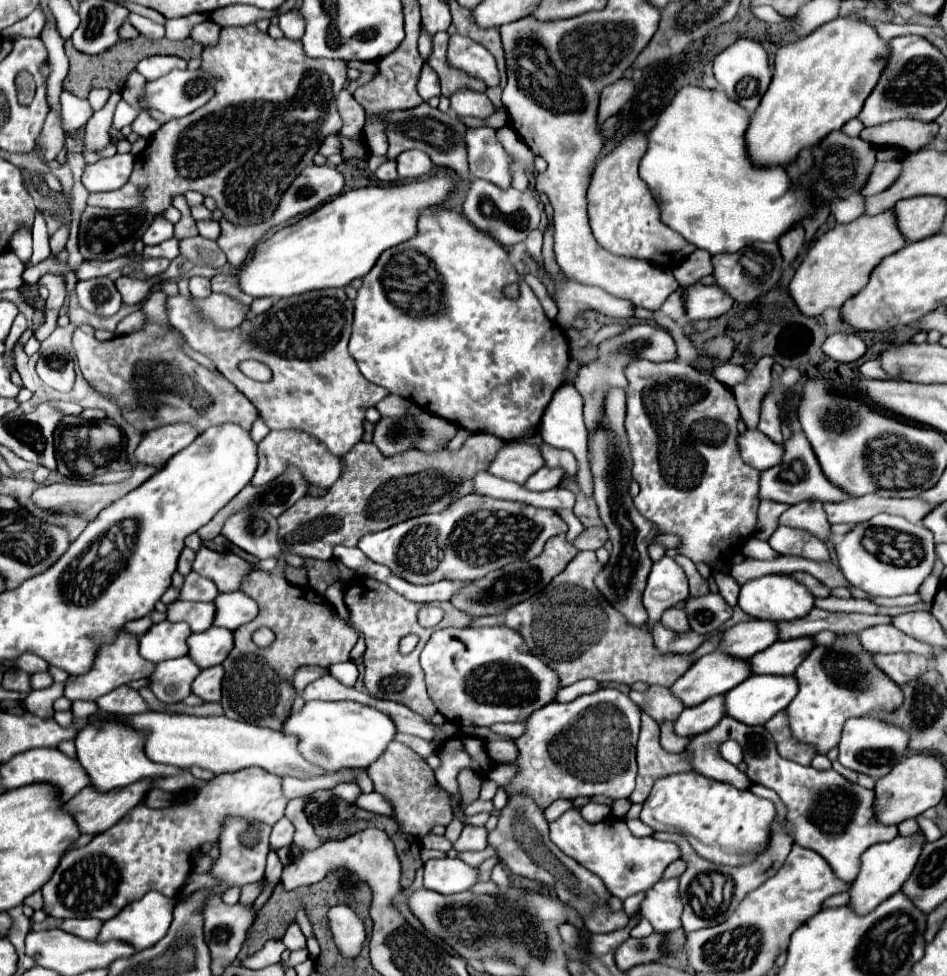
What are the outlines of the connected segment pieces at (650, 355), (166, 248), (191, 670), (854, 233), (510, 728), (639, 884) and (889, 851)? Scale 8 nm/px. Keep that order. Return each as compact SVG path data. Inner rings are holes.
M638 324L638 326L632 326L630 330L626 330L620 336L604 340L598 346L598 362L586 364L578 370L572 384L576 386L576 390L584 398L584 422L586 422L588 430L594 430L596 426L600 426L606 390L610 386L626 388L626 376L624 376L626 362L630 362L630 358L636 358L638 354L640 354L640 358L646 358L646 360L658 360L658 362L674 360L676 358L676 344L666 330L662 330L658 326L650 326L650 324Z
M173 237L155 246L145 246L140 253L133 250L127 256L134 254L140 254L144 258L167 258L171 261L180 254L179 240Z
M188 656L164 660L156 664L154 674L150 676L150 690L166 704L180 702L192 694L192 682L198 674L200 668Z
M894 208L884 210L876 216L860 216L850 224L836 224L822 238L814 242L806 258L794 272L788 292L800 306L802 314L818 316L826 308L840 308L846 300L856 296L870 280L872 270L882 262L882 258L896 254L908 244L896 224Z
M514 722L514 724L494 724L490 726L490 730L494 730L496 734L504 734L504 736L512 736L512 738L518 738L526 732L526 722Z
M576 808L566 810L550 824L550 838L564 854L576 858L576 862L582 862L590 872L598 874L606 888L622 900L648 890L662 878L664 870L680 858L680 848L674 842L662 842L652 836L636 838L626 822L616 816L608 816L598 824L588 824Z
M916 832L912 836L898 834L890 842L878 842L874 846L870 846L862 854L862 870L850 888L850 906L858 914L866 914L866 912L872 912L886 898L896 894L902 888L902 884L908 880L908 876L912 874L914 864L918 862L918 856L920 856L924 844L926 844L924 832Z

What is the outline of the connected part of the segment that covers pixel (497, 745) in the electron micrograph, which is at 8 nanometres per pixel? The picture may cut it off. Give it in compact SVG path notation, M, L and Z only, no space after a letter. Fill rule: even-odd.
M508 740L490 741L485 744L487 753L496 761L511 763L518 756L514 744Z

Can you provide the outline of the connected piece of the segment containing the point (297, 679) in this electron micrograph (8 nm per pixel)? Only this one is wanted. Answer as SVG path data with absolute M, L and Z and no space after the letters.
M302 666L298 670L298 674L294 676L294 688L298 688L302 692L310 682L322 678L328 672L330 672L330 668L324 668L324 666Z

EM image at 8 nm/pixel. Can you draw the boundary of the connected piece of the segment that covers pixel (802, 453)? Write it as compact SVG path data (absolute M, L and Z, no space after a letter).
M786 412L784 418L786 418L786 424L788 424L792 434L784 442L782 462L760 472L758 498L760 500L772 500L772 502L784 502L784 504L798 504L798 502L810 500L810 498L818 498L822 502L842 502L842 500L846 500L848 494L842 494L842 490L838 490L838 486L830 486L830 482L826 482L826 476L822 474L818 460L814 458L810 442L806 442L806 436L792 422L790 412Z

